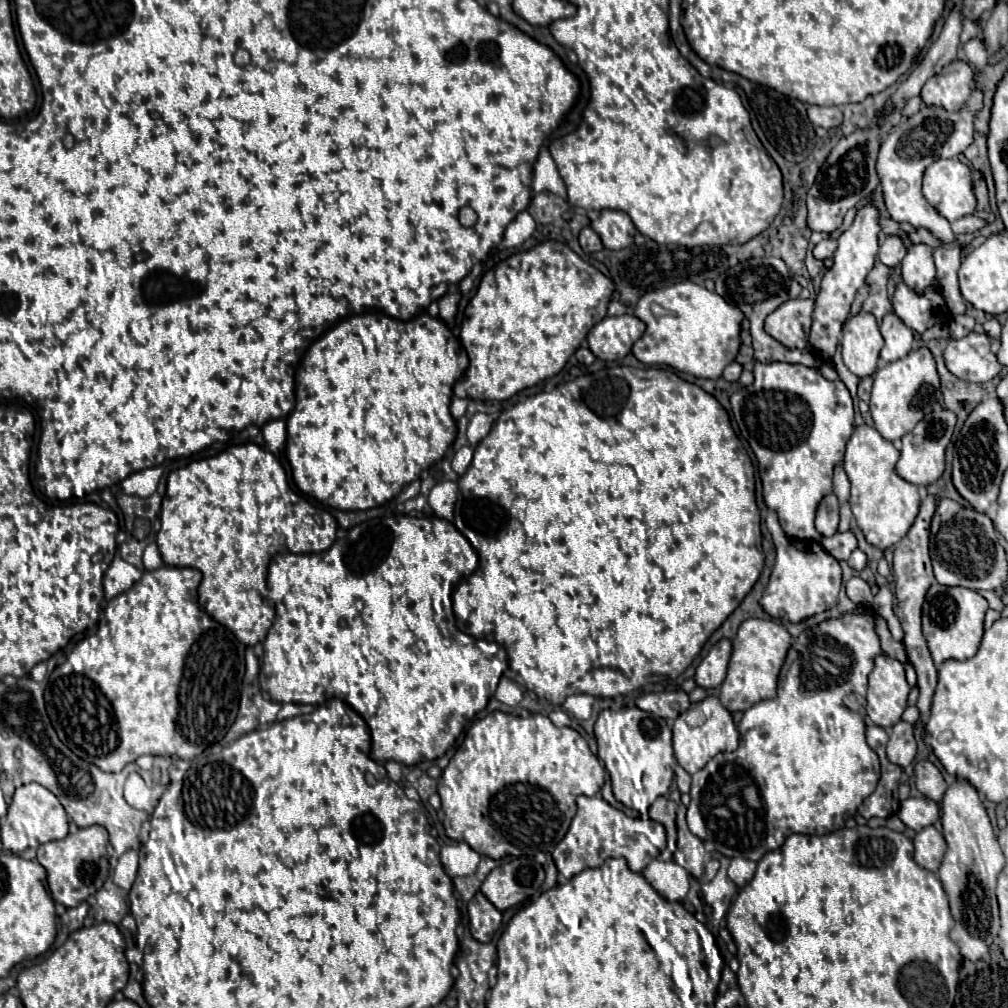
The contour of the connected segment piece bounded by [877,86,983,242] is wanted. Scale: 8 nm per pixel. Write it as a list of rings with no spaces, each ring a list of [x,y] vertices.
[[[977,86],[963,108],[949,112],[937,106],[921,106],[917,114],[909,116],[899,126],[895,126],[893,132],[889,132],[887,140],[883,140],[881,150],[879,150],[877,172],[883,184],[885,206],[893,220],[901,224],[909,222],[917,228],[927,228],[943,242],[951,242],[955,238],[949,222],[943,216],[937,216],[937,210],[929,206],[925,198],[921,196],[921,178],[923,178],[925,168],[933,164],[933,160],[953,158],[953,156],[963,154],[963,150],[973,142],[975,120],[981,110],[983,110],[983,90]]]

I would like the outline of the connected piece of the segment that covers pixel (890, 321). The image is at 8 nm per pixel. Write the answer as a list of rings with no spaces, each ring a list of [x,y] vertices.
[[[893,310],[883,316],[881,336],[885,338],[881,358],[887,362],[893,362],[893,360],[899,360],[901,356],[907,356],[915,346],[913,330],[909,326],[905,326],[905,322]]]

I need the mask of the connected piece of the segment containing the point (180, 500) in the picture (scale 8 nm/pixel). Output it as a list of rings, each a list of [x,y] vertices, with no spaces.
[[[241,444],[225,450],[219,456],[191,462],[167,478],[167,494],[161,506],[161,530],[157,546],[163,562],[169,566],[189,566],[203,574],[199,584],[199,604],[217,622],[225,624],[237,640],[247,646],[263,642],[273,624],[275,610],[267,598],[267,568],[269,558],[279,550],[297,554],[325,552],[335,542],[337,520],[323,508],[309,504],[289,484],[281,462],[257,444]]]

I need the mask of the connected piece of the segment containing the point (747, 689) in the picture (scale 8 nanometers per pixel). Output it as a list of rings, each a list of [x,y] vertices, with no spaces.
[[[747,618],[745,622],[741,622],[737,636],[733,640],[733,654],[727,668],[727,676],[721,684],[721,694],[719,694],[721,704],[729,712],[735,710],[745,712],[753,704],[773,698],[777,694],[775,692],[777,676],[785,660],[785,652],[789,650],[789,644],[791,644],[791,634],[785,630],[783,624],[775,620]]]

